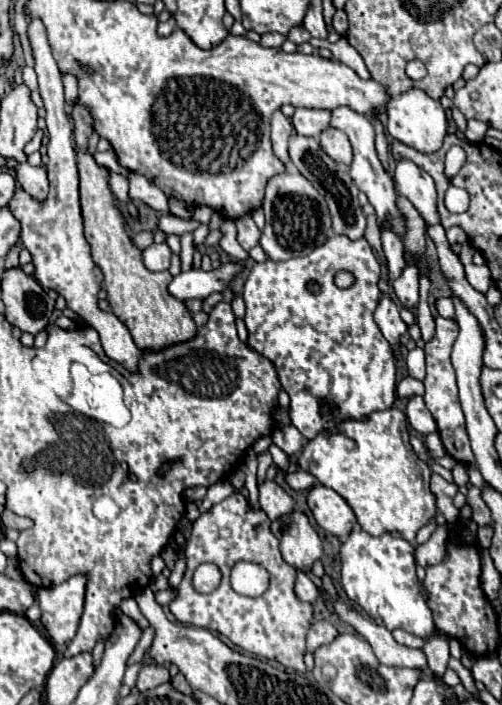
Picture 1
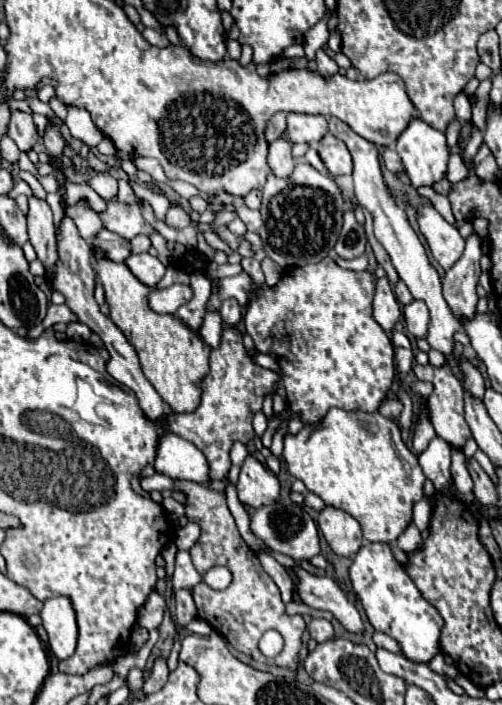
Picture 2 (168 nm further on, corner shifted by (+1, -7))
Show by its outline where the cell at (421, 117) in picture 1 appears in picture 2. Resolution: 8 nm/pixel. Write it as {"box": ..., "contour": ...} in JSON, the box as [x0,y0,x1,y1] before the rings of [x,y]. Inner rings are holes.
{"box":[396,119,446,187],"contour":[[[414,119],[398,137],[396,151],[414,187],[432,187],[446,175],[446,137],[422,119]]]}

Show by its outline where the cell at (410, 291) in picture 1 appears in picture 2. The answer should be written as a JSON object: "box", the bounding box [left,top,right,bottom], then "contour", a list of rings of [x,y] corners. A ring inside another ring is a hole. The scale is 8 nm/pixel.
{"box":[404,301,430,339],"contour":[[[412,301],[412,305],[404,309],[404,319],[406,319],[406,329],[412,337],[426,339],[430,327],[430,313],[422,301]]]}

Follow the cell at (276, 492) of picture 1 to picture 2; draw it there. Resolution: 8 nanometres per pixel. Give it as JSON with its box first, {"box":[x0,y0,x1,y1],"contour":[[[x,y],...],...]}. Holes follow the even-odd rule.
{"box":[236,455,280,509],"contour":[[[248,455],[244,459],[236,489],[238,489],[238,499],[252,509],[270,505],[280,495],[278,477],[268,469],[264,469],[264,465],[254,455]]]}

